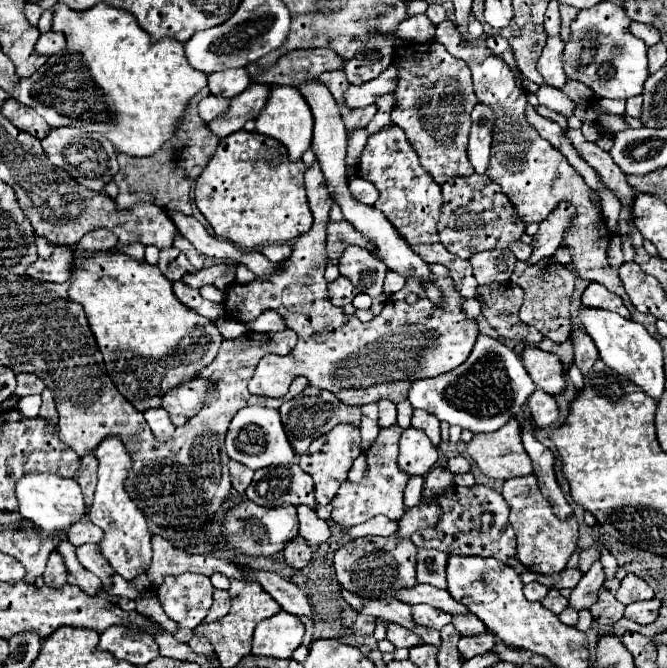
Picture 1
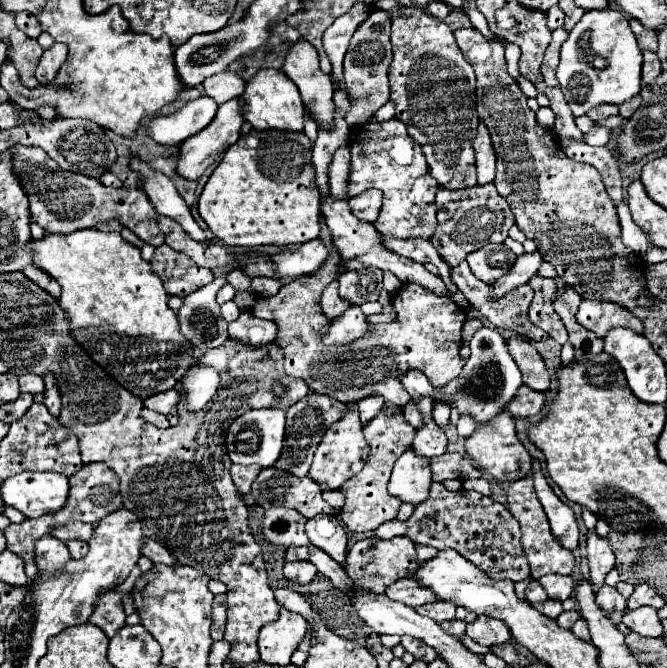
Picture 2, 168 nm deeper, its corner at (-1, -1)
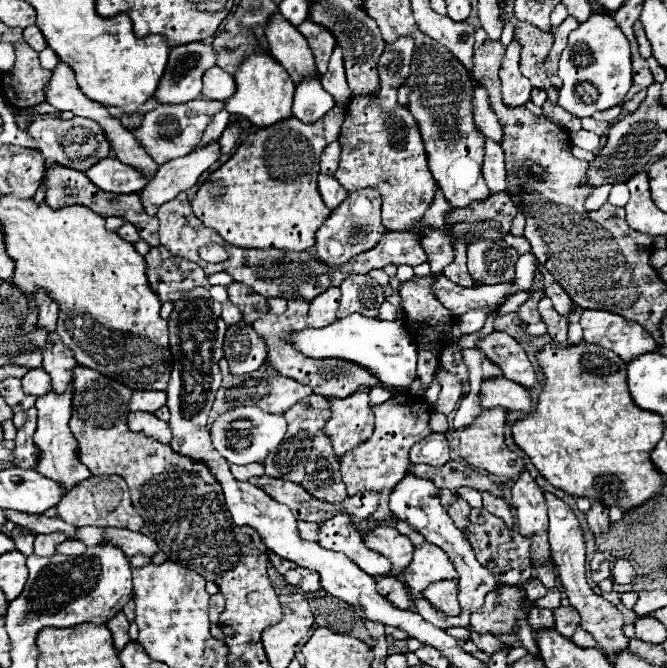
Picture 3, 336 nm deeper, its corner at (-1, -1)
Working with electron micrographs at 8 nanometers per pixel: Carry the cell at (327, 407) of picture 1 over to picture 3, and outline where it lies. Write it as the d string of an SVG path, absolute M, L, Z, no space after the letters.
M310 394L308 398L296 402L292 408L288 408L284 412L284 418L288 422L288 432L286 432L284 440L280 442L280 448L276 448L274 452L270 452L266 456L266 460L264 460L266 476L300 484L304 480L304 466L306 466L306 460L310 456L312 436L320 428L324 428L324 424L328 422L328 416L330 416L330 402L328 402L328 398L318 396L318 394Z

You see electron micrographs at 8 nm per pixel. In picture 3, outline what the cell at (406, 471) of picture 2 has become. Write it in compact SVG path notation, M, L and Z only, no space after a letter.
M406 474L406 478L400 484L396 484L396 488L390 494L390 508L392 508L394 518L408 522L428 542L436 544L438 548L442 548L448 554L450 562L454 564L454 568L458 572L458 580L460 580L460 594L458 594L460 606L462 606L462 610L476 612L484 604L486 594L496 590L500 586L500 582L494 578L494 574L488 568L478 564L478 560L476 560L476 556L472 552L472 546L462 536L462 532L452 524L450 516L442 508L436 486L430 480L416 480L416 476L408 476Z

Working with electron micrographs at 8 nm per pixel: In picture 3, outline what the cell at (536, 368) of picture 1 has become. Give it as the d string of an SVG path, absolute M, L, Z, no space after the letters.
M492 332L486 338L478 340L476 346L482 350L484 356L488 356L490 362L500 366L502 374L512 380L522 384L524 388L532 388L536 384L536 372L522 350L522 346L508 336L506 332Z

